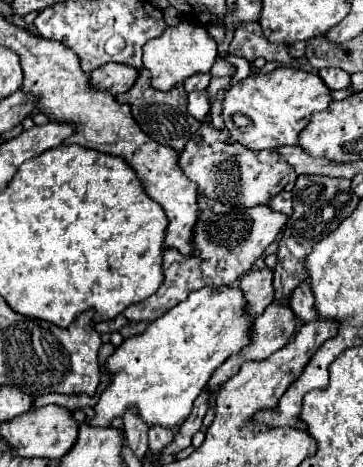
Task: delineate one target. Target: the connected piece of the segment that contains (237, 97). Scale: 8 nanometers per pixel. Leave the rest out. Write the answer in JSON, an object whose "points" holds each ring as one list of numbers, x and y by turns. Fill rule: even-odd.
{"points":[[280,66,268,74,252,74,230,86,222,102,222,120,230,132,230,142,240,142,252,150,276,148,278,144,298,144,298,132,314,112,326,110,330,90,316,72],[246,116,246,126,240,118]]}

